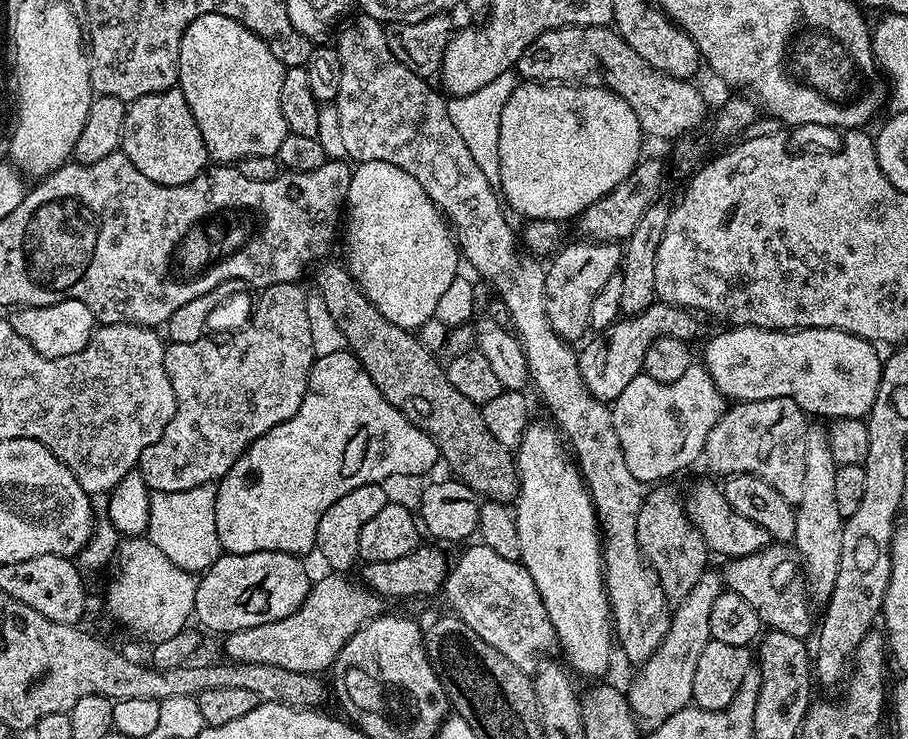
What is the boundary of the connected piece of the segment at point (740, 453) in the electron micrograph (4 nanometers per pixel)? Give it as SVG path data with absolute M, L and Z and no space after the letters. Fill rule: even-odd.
M790 398L745 400L731 405L710 430L703 459L720 478L749 472L770 482L786 502L797 505L806 479L806 434L810 420Z

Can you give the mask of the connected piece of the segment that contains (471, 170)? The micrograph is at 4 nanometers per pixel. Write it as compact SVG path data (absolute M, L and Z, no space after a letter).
M363 14L357 17L341 32L336 42L339 61L342 62L342 77L334 106L340 115L346 157L349 161L359 163L390 162L391 165L406 170L407 174L412 174L450 225L463 259L468 259L469 266L478 275L485 276L500 291L499 299L508 307L511 327L524 347L531 383L534 388L536 384L545 406L556 418L555 425L570 445L575 463L588 485L588 492L592 495L596 519L602 531L604 588L608 592L614 636L618 641L619 651L620 648L624 651L625 658L632 666L639 665L649 660L657 646L666 638L670 623L669 598L658 582L658 574L654 574L638 546L638 510L642 510L646 495L645 485L641 484L638 478L634 478L634 474L630 474L629 468L626 467L626 458L622 458L622 446L618 446L618 434L614 431L611 407L605 401L594 398L586 382L582 382L582 374L578 370L577 349L569 341L562 339L554 330L554 326L550 326L546 310L545 265L536 258L524 260L516 253L518 236L517 233L516 236L512 233L512 228L504 217L505 205L497 189L487 180L486 175L482 174L477 162L470 156L463 140L461 125L454 119L453 113L447 110L447 99L439 91L434 92L423 77L406 69L406 66L402 66L394 58L386 40L385 25L381 21Z

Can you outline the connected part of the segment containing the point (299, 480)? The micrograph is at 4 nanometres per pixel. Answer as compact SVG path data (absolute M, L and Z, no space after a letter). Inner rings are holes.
M347 350L317 356L312 361L312 369L308 375L308 389L302 398L302 406L298 406L298 414L294 414L294 418L274 426L266 434L262 434L262 438L255 440L240 455L238 462L234 462L232 469L218 481L214 522L218 526L220 547L225 553L289 552L295 556L303 557L304 552L311 553L315 549L316 531L318 530L318 522L322 522L322 514L326 514L326 510L330 510L330 506L334 506L334 502L338 502L338 498L342 498L342 494L350 494L350 490L358 490L358 486L388 482L391 476L420 476L423 472L430 471L435 464L439 465L440 463L440 452L436 448L436 443L422 430L418 430L418 426L414 426L414 422L410 422L401 412L394 410L394 406L390 406L390 402L386 402L386 398L382 398L378 386L374 386L370 374L366 374L366 370L361 366L360 359Z

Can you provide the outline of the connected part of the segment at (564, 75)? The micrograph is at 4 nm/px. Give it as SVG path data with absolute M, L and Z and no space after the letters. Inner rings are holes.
M566 26L565 28L551 28L546 30L520 56L520 61L515 66L515 71L528 82L584 82L595 74L600 68L604 75L603 83L617 92L622 99L634 110L634 114L640 123L641 133L657 136L660 140L675 141L685 134L692 134L696 127L704 120L704 96L696 92L695 83L679 80L673 76L667 76L664 72L654 70L630 46L616 33L615 27L605 26Z

